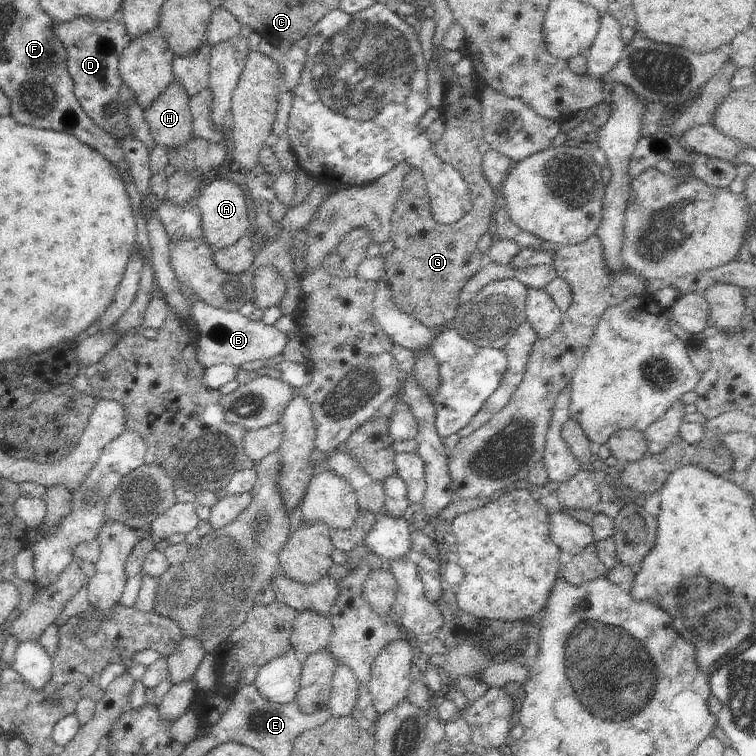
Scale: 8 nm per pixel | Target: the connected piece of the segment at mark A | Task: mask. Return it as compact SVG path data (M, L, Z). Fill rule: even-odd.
M209 178L199 188L195 202L201 210L203 238L212 250L218 252L229 249L242 236L252 233L253 221L249 214L247 196L234 179L228 181Z

